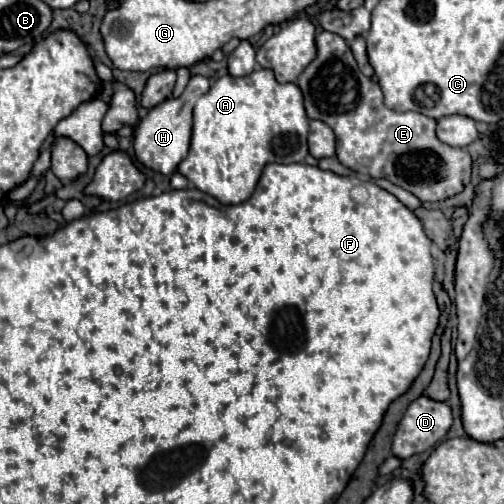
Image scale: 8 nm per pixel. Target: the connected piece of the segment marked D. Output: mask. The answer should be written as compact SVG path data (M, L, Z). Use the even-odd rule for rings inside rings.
M428 396L414 400L392 438L392 454L406 460L432 448L452 426L452 410L446 402L434 402Z

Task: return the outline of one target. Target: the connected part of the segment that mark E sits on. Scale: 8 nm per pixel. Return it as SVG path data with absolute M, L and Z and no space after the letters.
M332 32L316 34L316 58L306 66L302 76L298 78L298 86L304 94L304 108L308 118L316 118L326 122L336 134L336 158L342 166L356 172L360 178L380 180L386 178L392 184L412 192L422 202L442 202L462 192L470 182L472 174L472 156L464 148L454 148L438 140L436 136L436 120L428 118L420 112L394 112L386 108L382 90L376 82L366 78L354 60L350 46Z

